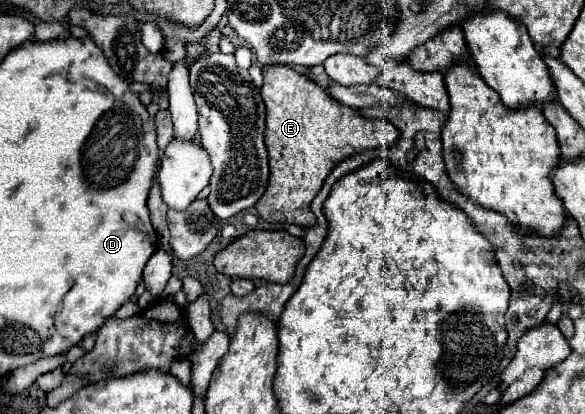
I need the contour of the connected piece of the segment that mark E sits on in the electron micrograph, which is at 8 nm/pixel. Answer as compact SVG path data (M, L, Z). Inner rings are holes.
M267 66L263 68L263 86L261 96L267 106L267 122L265 122L265 146L269 154L269 184L259 202L255 204L259 218L271 224L295 224L295 226L313 226L315 218L309 210L311 200L321 190L325 176L333 166L347 156L353 156L361 150L393 144L399 138L399 130L393 128L387 120L377 118L363 118L357 110L339 104L335 98L331 98L321 86L317 86L313 80L305 78L303 74L295 72L289 66Z

